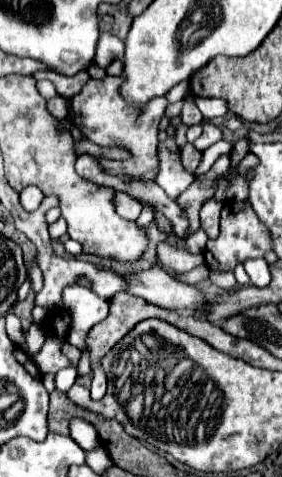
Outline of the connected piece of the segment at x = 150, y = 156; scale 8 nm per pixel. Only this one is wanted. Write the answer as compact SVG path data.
M105 77L105 79L89 79L83 89L71 99L71 107L79 109L79 131L85 139L99 147L121 147L131 153L131 159L125 161L111 161L111 159L99 159L99 165L121 177L125 183L129 179L137 181L155 181L159 173L159 153L157 153L157 133L159 133L159 121L165 115L167 99L155 97L149 101L147 109L137 115L131 107L125 105L125 101L119 95L119 87L123 83L123 77Z

